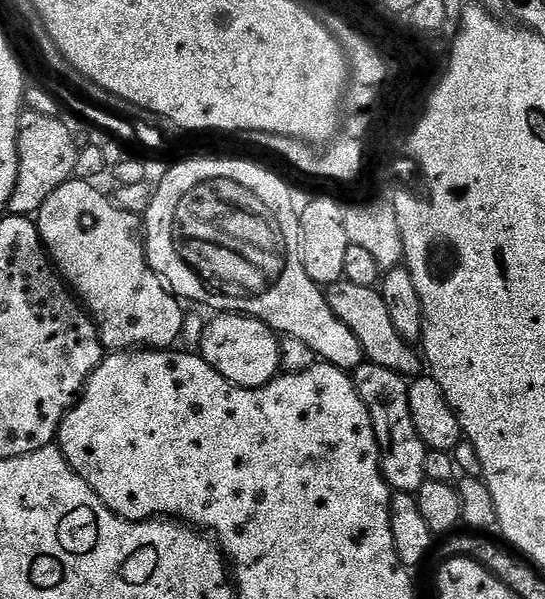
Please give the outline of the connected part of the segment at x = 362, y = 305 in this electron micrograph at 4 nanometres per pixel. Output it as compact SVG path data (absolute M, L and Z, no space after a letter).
M343 279L336 284L327 285L326 295L330 310L334 310L336 317L350 326L350 330L354 330L354 338L358 338L365 357L371 363L386 366L386 370L394 370L405 378L415 377L421 371L421 353L406 343L398 330L394 330L394 322L390 322L390 314L386 311L386 302L382 302L376 288L354 286L354 282Z

